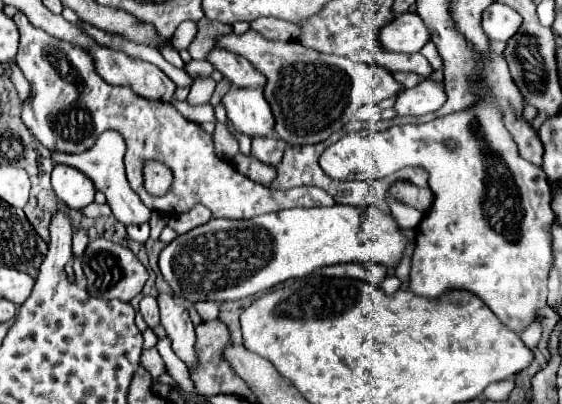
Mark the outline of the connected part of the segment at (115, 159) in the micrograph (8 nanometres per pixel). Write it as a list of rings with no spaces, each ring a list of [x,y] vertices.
[[[107,131],[103,133],[95,147],[81,153],[81,155],[71,155],[71,153],[51,153],[53,155],[53,163],[63,163],[63,165],[71,165],[75,169],[79,169],[81,173],[85,173],[97,191],[101,191],[107,197],[107,205],[111,207],[115,219],[123,225],[141,225],[141,223],[149,223],[151,219],[151,211],[141,203],[139,197],[135,197],[135,193],[129,189],[127,177],[125,177],[125,167],[123,167],[123,155],[125,155],[125,143],[123,137],[119,137],[115,131]]]

